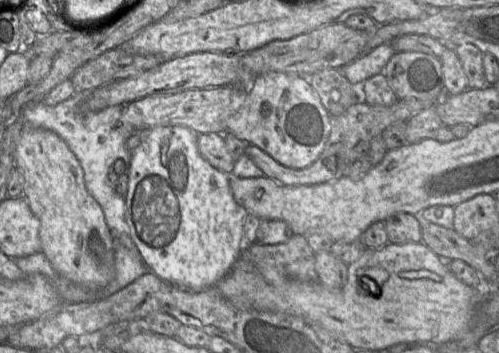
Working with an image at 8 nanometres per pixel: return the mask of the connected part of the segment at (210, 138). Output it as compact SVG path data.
M199 134L197 146L200 154L213 167L228 175L232 175L236 161L227 150L223 134Z

